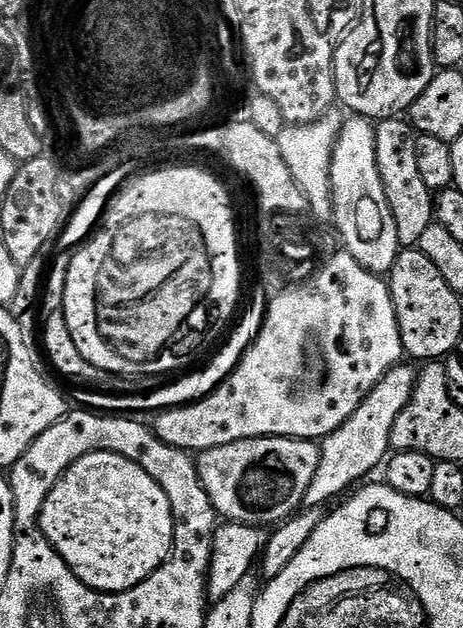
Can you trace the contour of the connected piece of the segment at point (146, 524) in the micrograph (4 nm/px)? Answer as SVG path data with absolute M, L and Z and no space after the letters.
M92 451L75 461L51 493L42 498L37 514L38 530L52 542L72 572L96 591L109 594L130 591L157 571L173 551L170 498L146 470L114 451Z

